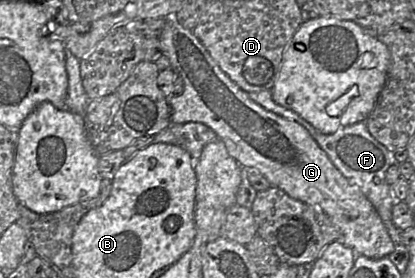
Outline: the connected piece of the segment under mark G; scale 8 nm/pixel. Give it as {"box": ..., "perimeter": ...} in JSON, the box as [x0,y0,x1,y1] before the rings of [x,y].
{"box":[158,16,394,258],"perimeter":[[[175,16],[166,17],[166,19],[165,27],[158,38],[161,41],[163,55],[169,58],[171,68],[182,78],[184,83],[182,94],[172,95],[168,98],[172,124],[200,122],[207,125],[224,142],[229,155],[241,167],[257,169],[271,186],[278,187],[295,200],[323,211],[341,230],[341,237],[337,241],[352,248],[356,254],[368,258],[388,257],[394,251],[394,245],[377,211],[361,190],[351,184],[333,165],[310,133],[299,123],[268,111],[254,102],[248,93],[233,82],[219,67],[194,35],[193,30],[180,25]]]}

